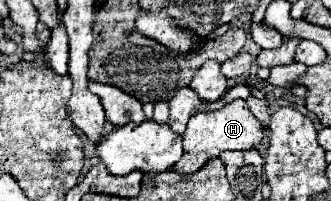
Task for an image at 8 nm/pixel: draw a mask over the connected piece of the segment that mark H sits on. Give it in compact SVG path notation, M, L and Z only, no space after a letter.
M232 100L230 104L226 104L220 110L194 114L190 118L182 138L184 138L184 156L180 158L180 162L174 164L172 170L180 172L180 174L192 174L192 172L200 170L200 166L204 166L210 158L218 156L224 150L250 150L250 148L256 148L262 142L264 132L262 132L260 122L248 110L246 102L244 100Z

